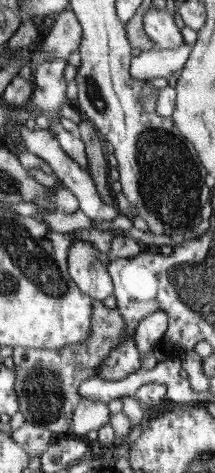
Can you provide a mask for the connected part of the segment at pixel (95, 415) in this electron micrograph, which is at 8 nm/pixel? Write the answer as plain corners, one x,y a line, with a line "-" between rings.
82,398
73,411
69,436
85,439
90,430
98,432
109,423
110,414
107,403

